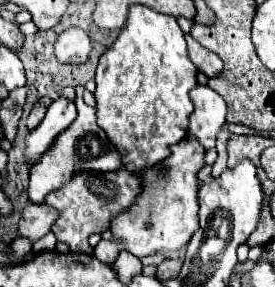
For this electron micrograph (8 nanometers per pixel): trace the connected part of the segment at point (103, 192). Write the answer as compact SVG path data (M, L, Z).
M126 168L114 172L78 172L66 186L54 190L46 196L46 204L60 210L58 220L52 224L52 232L58 242L68 244L70 252L88 252L88 236L102 234L110 228L110 220L118 216L118 212L126 212L126 208L134 206L142 190L142 182L138 176L130 174Z

